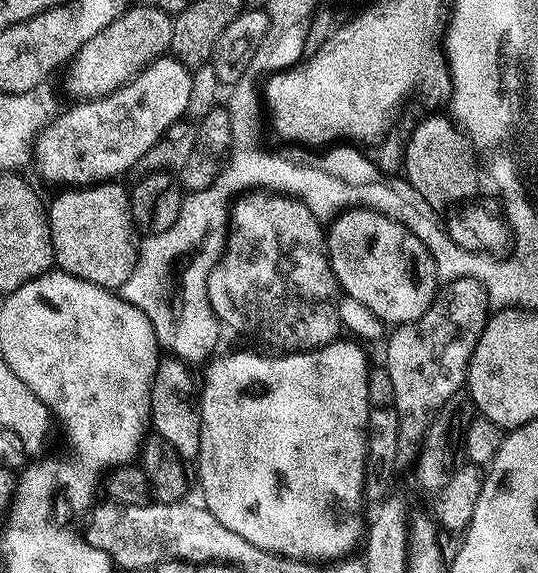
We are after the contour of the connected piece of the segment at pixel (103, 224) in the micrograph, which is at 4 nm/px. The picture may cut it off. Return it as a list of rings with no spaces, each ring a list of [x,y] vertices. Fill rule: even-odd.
[[[109,180],[83,188],[64,188],[46,206],[55,265],[113,292],[130,280],[138,253],[138,230],[129,210],[129,191],[120,184]]]

